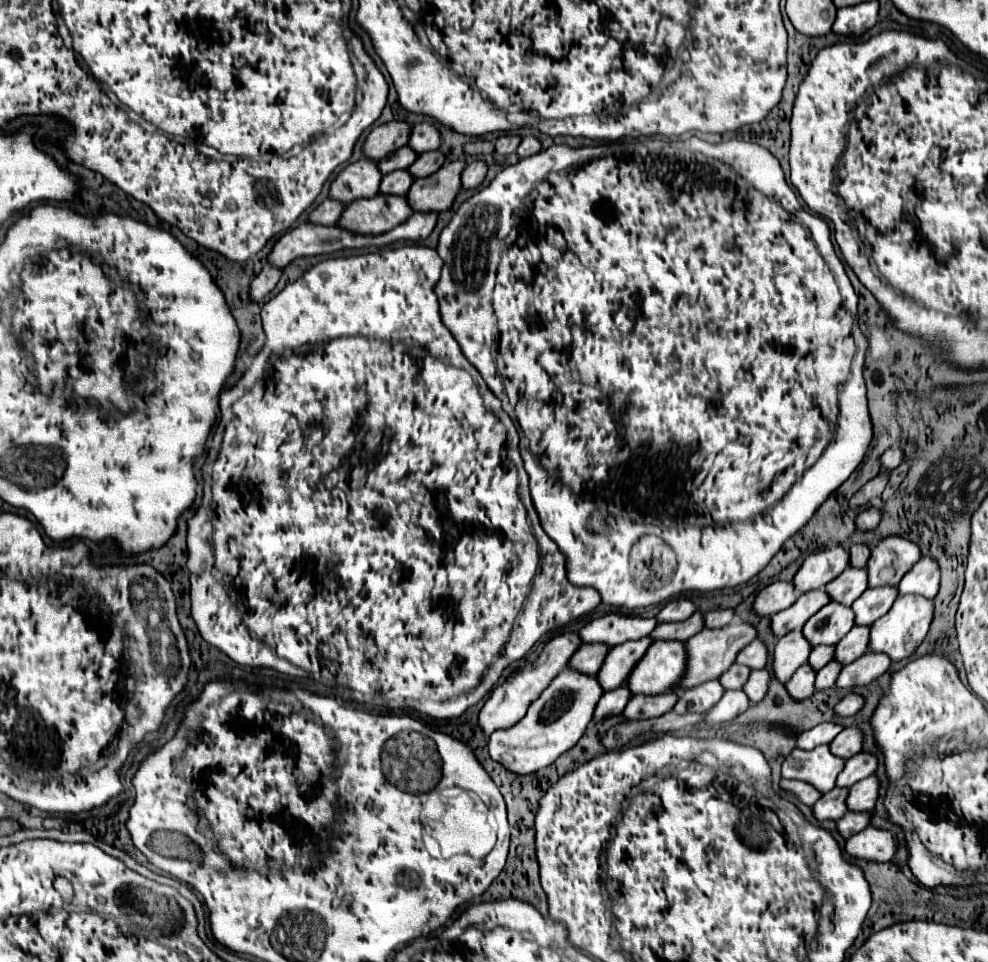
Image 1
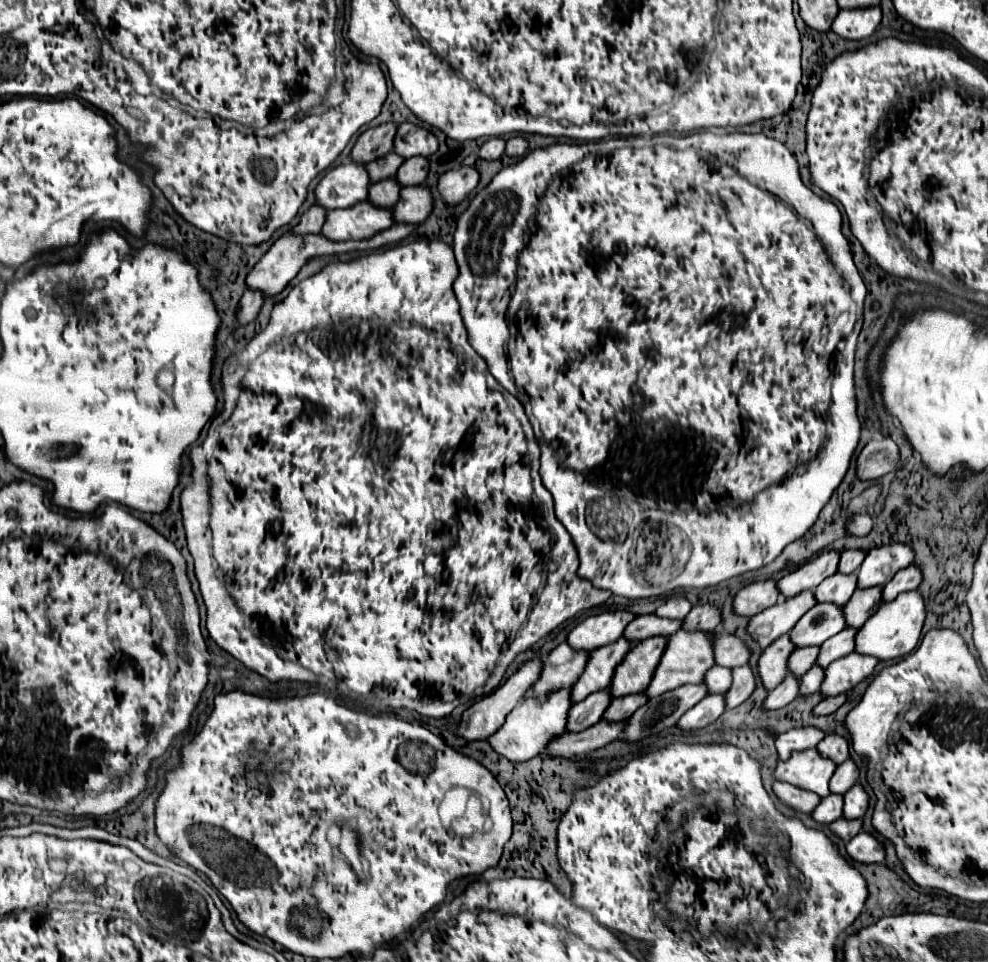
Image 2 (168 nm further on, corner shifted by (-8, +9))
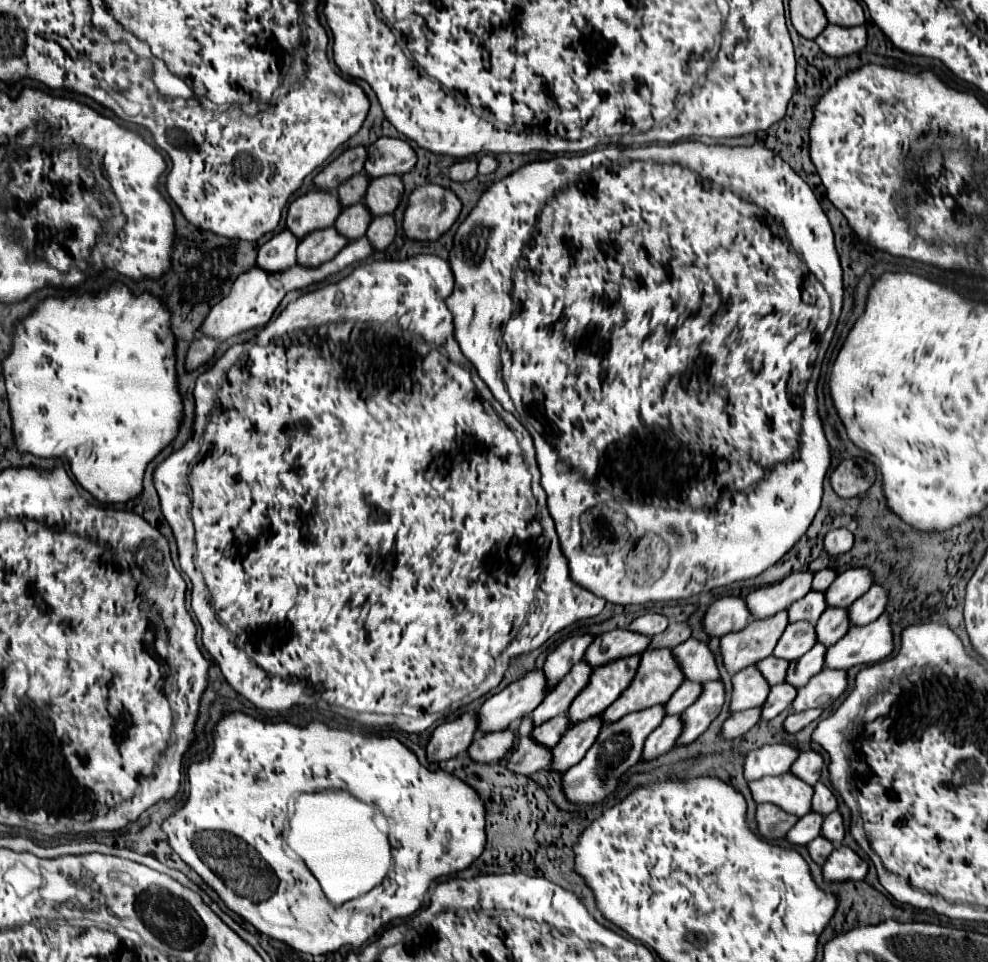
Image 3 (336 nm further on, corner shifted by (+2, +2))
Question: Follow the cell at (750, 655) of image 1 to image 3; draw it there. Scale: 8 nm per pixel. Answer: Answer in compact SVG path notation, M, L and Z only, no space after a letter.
M691 637L691 639L683 641L681 645L673 647L671 653L677 659L677 665L681 667L685 679L697 681L697 683L719 679L715 659L705 643Z

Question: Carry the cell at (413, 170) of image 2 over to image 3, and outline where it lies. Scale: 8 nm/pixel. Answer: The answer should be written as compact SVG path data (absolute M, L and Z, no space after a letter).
M385 175L379 179L371 179L367 193L363 197L363 205L371 213L371 217L383 217L397 209L403 195L403 183L397 175Z

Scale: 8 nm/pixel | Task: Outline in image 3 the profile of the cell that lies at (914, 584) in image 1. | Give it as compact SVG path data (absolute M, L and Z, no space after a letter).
M873 585L865 595L855 599L847 607L849 625L855 625L855 627L869 625L885 611L885 605L887 605L887 595L883 595L883 591L879 591L879 587Z

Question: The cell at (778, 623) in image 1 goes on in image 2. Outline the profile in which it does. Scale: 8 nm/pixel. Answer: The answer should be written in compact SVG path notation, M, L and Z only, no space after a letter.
M805 590L755 614L747 630L761 644L761 648L765 648L779 636L787 634L799 622L799 618L807 614L815 604L817 604L815 594L811 590Z

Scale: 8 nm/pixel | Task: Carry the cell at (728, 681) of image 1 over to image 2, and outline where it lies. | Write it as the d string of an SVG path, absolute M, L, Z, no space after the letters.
M713 666L713 668L707 672L707 676L705 676L705 684L707 684L707 688L709 688L709 694L729 690L731 684L733 684L731 670L725 668L725 666Z

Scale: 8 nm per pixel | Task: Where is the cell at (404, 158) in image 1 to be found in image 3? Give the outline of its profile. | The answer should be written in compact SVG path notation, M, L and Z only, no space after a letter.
M363 173L347 179L347 183L341 183L337 187L337 199L341 203L341 207L351 207L363 201L363 191L367 191L367 183L369 179L363 179Z

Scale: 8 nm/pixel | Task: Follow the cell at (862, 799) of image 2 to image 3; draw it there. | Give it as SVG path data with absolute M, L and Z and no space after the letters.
M833 811L831 815L827 815L823 819L823 825L821 825L821 835L831 841L833 845L841 845L843 841L843 835L845 835L845 829L843 829L843 819L839 815L839 811Z

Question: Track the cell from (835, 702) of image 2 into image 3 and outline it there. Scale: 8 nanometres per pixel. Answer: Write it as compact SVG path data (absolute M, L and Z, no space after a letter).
M809 709L809 711L801 711L801 713L791 713L791 715L785 719L783 729L785 729L787 733L797 733L797 731L801 731L805 725L809 725L811 721L815 721L819 715L821 715L819 709Z

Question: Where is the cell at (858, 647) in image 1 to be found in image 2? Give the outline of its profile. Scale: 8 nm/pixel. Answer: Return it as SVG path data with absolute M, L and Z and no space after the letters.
M845 628L841 634L829 638L821 646L821 656L819 656L817 664L823 666L823 668L827 668L833 660L843 658L843 656L855 652L855 634L857 634L855 628Z

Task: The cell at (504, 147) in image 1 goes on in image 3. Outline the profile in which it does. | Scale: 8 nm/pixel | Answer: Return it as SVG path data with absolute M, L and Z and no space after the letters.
M465 159L449 167L449 179L451 181L471 181L477 175L477 161Z

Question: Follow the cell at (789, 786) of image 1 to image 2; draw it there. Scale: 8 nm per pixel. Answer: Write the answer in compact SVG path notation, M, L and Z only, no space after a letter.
M775 780L773 790L775 790L775 794L779 796L779 800L783 800L785 804L789 804L789 806L793 806L795 810L801 810L801 812L813 812L815 806L817 806L819 800L821 800L815 792L807 792L807 790L803 790L803 788L795 788L793 784L779 782L779 780Z

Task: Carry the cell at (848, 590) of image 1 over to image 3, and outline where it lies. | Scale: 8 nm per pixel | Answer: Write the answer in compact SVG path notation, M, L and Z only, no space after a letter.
M811 591L811 593L807 593L803 599L795 601L795 603L787 609L789 623L797 623L797 621L815 623L825 609L827 609L827 603L823 603L823 593Z

